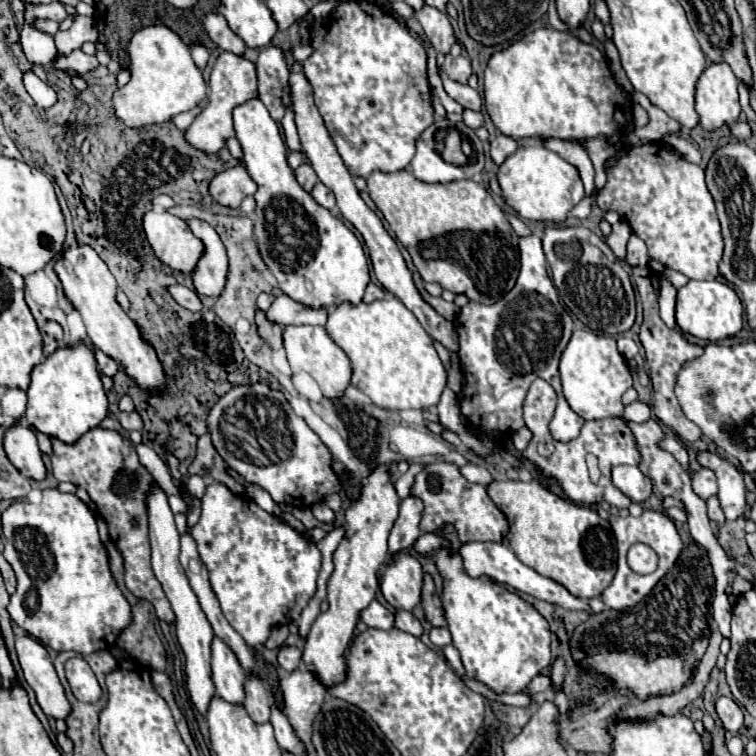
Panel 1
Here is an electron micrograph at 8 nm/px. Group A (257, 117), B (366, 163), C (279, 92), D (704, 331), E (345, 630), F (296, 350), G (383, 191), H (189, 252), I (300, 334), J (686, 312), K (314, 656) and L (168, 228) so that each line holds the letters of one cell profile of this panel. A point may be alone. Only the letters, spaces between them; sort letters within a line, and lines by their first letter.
A
B
C
D J
E K
F I
G
H L

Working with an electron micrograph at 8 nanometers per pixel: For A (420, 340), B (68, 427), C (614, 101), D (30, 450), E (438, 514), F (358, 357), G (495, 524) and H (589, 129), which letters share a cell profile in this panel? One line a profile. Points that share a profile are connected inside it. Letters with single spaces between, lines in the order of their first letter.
A F
B
C H
D
E G

